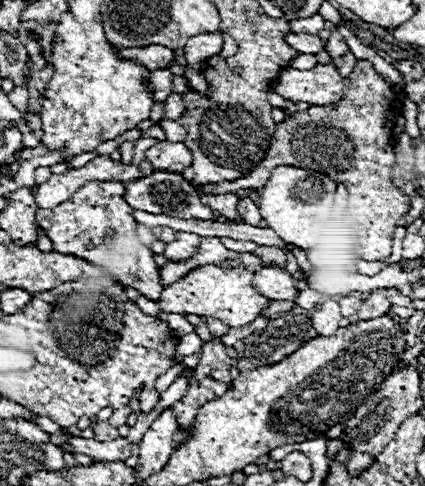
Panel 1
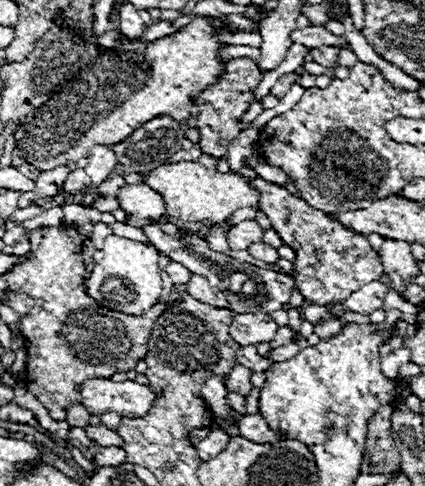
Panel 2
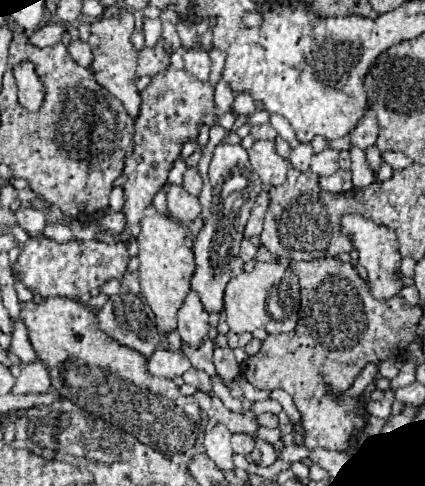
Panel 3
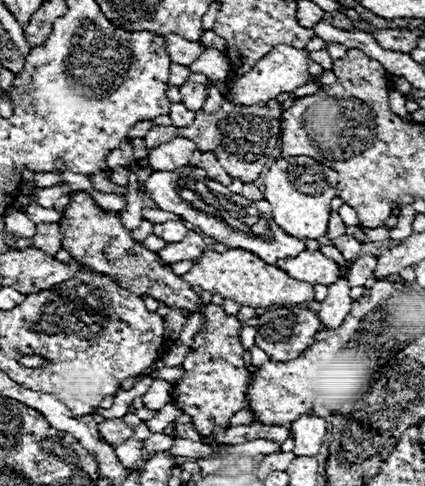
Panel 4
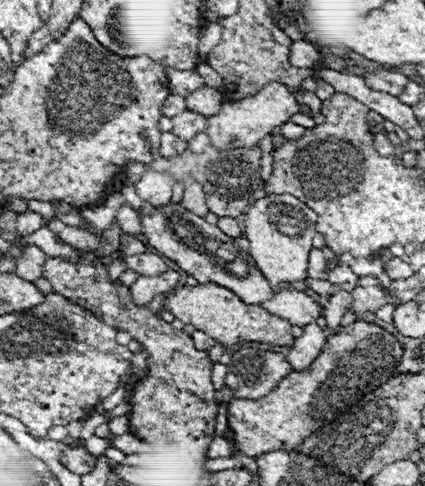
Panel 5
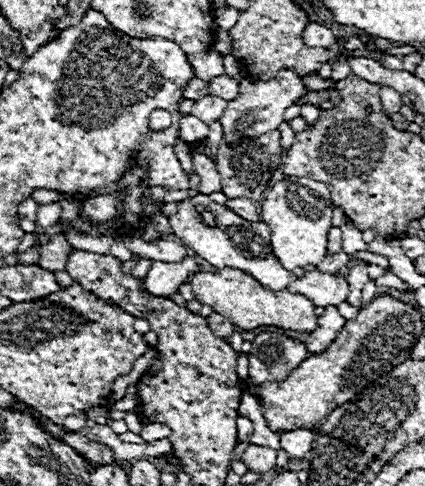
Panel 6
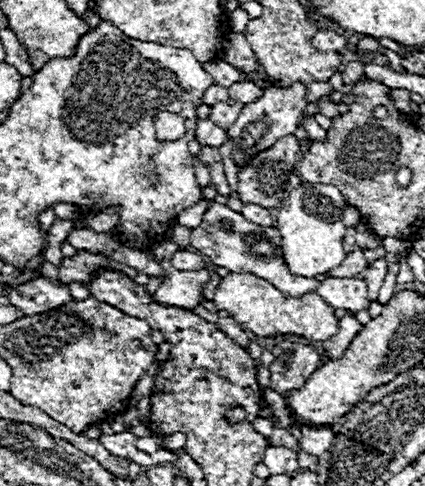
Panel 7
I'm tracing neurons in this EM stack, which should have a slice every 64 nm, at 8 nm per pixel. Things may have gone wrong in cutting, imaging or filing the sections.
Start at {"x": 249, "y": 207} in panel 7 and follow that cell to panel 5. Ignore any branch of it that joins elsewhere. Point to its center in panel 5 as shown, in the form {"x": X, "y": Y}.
{"x": 228, "y": 225}

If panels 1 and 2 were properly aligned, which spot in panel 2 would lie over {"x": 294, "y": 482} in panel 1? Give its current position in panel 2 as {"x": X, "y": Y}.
{"x": 137, "y": 2}

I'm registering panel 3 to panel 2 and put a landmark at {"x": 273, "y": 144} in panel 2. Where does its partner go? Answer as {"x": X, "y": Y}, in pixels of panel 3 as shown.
{"x": 91, "y": 208}

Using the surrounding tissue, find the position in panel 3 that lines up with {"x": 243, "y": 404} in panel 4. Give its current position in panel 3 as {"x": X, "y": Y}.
{"x": 43, "y": 304}

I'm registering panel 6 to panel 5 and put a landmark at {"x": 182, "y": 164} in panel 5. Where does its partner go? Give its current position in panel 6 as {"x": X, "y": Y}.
{"x": 198, "y": 147}

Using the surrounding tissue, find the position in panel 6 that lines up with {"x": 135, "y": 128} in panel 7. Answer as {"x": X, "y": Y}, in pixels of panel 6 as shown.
{"x": 123, "y": 121}

